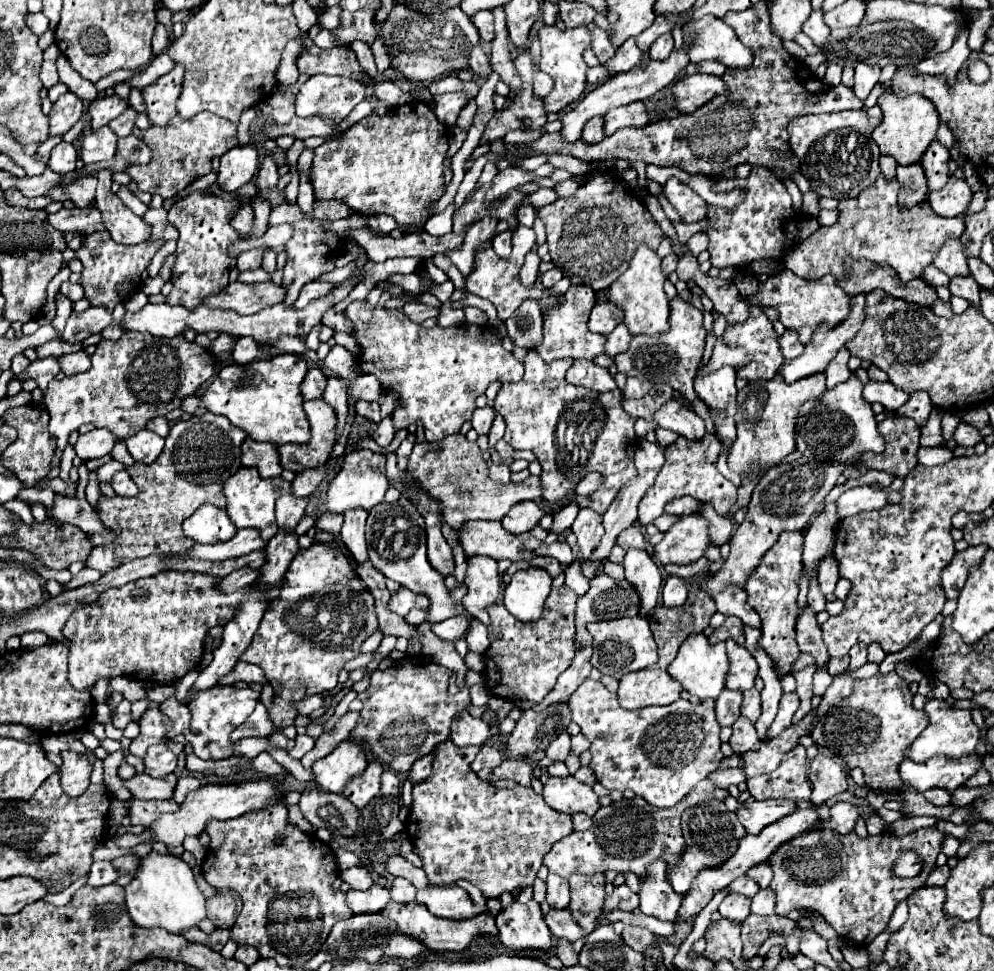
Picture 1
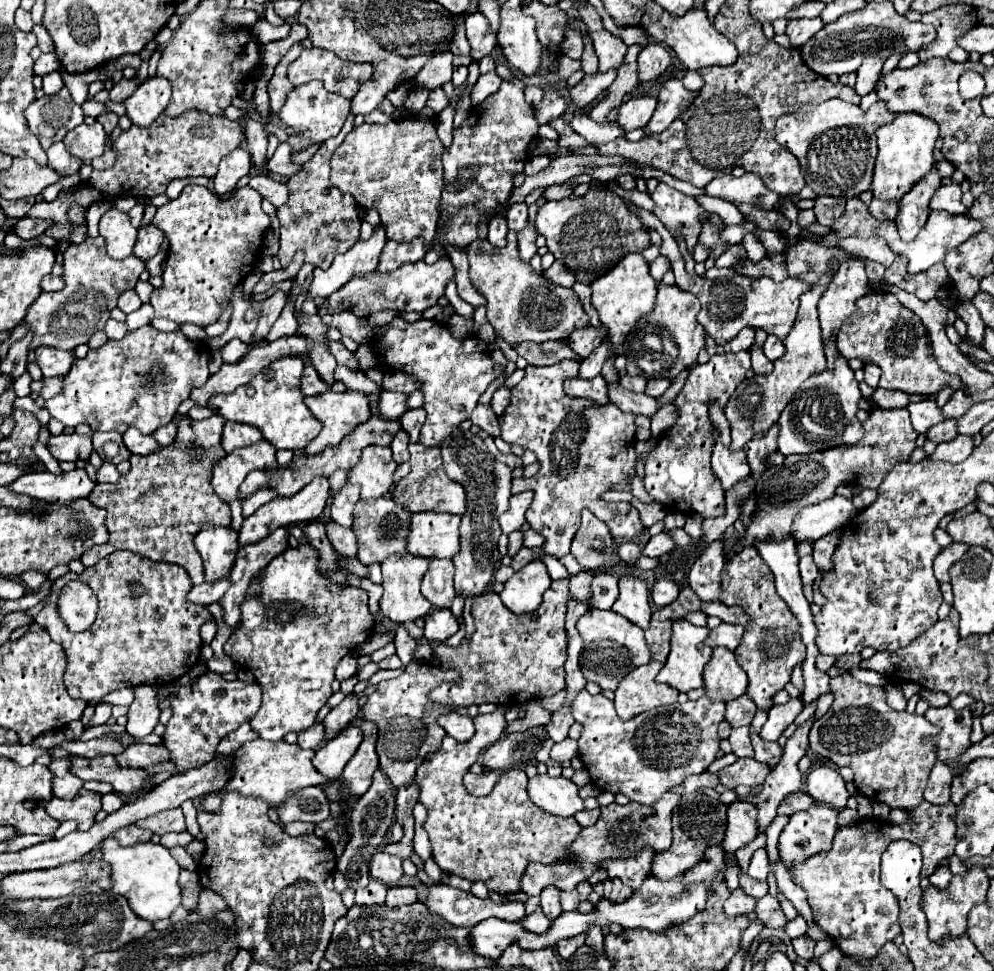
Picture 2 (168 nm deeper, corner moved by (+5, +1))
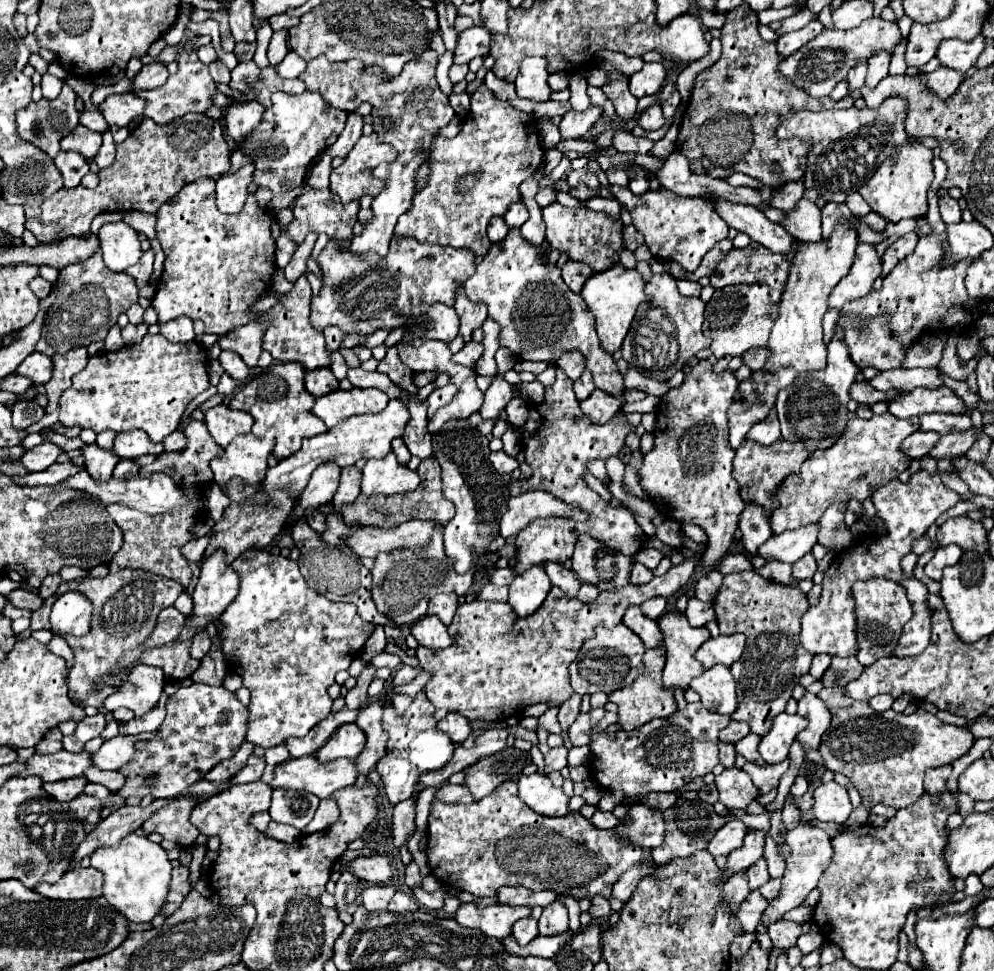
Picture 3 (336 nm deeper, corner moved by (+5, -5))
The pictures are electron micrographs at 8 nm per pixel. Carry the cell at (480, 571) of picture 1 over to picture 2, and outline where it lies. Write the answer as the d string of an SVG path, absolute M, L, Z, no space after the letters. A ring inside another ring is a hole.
M460 429L454 431L452 437L440 445L440 449L448 477L464 485L468 493L468 509L462 515L462 525L460 525L460 553L452 559L456 565L454 587L462 599L478 597L486 591L494 573L500 567L500 555L496 543L502 531L498 517L508 509L510 481L512 481L510 467L496 461L494 455L488 453L484 441L470 431L460 431Z

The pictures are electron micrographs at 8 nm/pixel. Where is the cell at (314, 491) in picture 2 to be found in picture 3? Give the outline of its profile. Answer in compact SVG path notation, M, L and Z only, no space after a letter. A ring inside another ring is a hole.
M324 463L324 467L316 467L312 473L308 487L304 489L304 495L300 497L300 503L294 507L294 515L302 517L306 507L322 507L332 501L332 495L336 493L340 479L340 467L336 463Z

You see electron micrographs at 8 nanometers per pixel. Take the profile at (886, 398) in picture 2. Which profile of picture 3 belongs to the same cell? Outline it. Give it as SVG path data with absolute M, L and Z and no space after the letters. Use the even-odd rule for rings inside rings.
M938 387L936 391L914 389L912 393L892 401L888 411L900 419L908 419L924 413L964 413L964 401L948 387Z

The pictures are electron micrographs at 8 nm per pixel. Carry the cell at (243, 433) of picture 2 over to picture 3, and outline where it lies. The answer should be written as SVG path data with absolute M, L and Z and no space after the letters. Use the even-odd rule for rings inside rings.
M222 403L222 405L216 405L206 411L204 423L206 423L210 435L214 437L214 441L220 447L226 447L234 439L234 435L250 433L254 419L246 411L236 411Z

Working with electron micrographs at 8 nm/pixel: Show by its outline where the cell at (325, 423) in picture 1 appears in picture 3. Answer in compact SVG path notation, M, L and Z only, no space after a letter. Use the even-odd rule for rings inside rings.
M356 387L350 391L336 389L324 397L318 397L312 413L320 417L330 429L338 421L352 415L380 413L388 405L388 401L390 397L378 389L356 389Z

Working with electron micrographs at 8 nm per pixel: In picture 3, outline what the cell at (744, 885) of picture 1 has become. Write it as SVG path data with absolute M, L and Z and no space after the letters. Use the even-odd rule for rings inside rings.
M770 879L766 885L762 885L762 887L760 887L760 893L762 893L768 901L772 901L772 899L780 893L780 879L776 879L776 881L774 881L774 879Z

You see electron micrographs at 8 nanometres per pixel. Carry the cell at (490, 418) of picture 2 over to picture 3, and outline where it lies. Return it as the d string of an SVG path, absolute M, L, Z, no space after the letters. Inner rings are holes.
M496 377L492 381L492 385L488 387L488 391L484 393L484 403L480 407L482 419L498 419L500 411L514 397L514 393L516 393L516 387L514 385L508 385L504 379Z

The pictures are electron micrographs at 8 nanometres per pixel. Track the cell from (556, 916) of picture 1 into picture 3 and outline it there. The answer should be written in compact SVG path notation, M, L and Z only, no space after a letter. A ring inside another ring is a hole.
M526 917L520 919L516 925L512 925L512 935L520 945L528 945L536 935L538 935L538 927L536 927L536 919L534 917Z

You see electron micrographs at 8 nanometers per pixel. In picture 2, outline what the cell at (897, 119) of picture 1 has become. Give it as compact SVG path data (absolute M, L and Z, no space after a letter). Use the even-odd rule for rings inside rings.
M896 113L894 121L876 129L878 157L874 167L872 193L880 199L900 199L910 187L934 167L934 143L938 139L938 125L920 113Z

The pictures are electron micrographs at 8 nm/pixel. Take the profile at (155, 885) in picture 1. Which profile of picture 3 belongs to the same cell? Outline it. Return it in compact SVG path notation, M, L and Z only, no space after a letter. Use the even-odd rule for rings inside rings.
M130 833L118 847L96 849L90 855L90 865L104 873L104 897L120 915L128 917L128 921L150 923L160 913L170 887L172 863L158 843L148 841L146 835Z

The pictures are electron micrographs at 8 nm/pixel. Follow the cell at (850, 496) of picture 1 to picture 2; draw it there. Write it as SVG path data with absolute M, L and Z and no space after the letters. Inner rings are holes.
M834 495L832 499L804 507L792 525L792 537L796 541L806 541L806 539L816 541L848 525L848 521L852 521L854 515L856 507L852 505L852 499Z

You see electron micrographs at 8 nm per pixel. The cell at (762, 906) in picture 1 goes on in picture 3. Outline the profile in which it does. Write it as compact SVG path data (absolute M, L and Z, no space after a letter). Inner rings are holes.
M778 921L768 927L768 935L776 949L790 949L796 945L798 937L802 935L802 925L792 921Z

